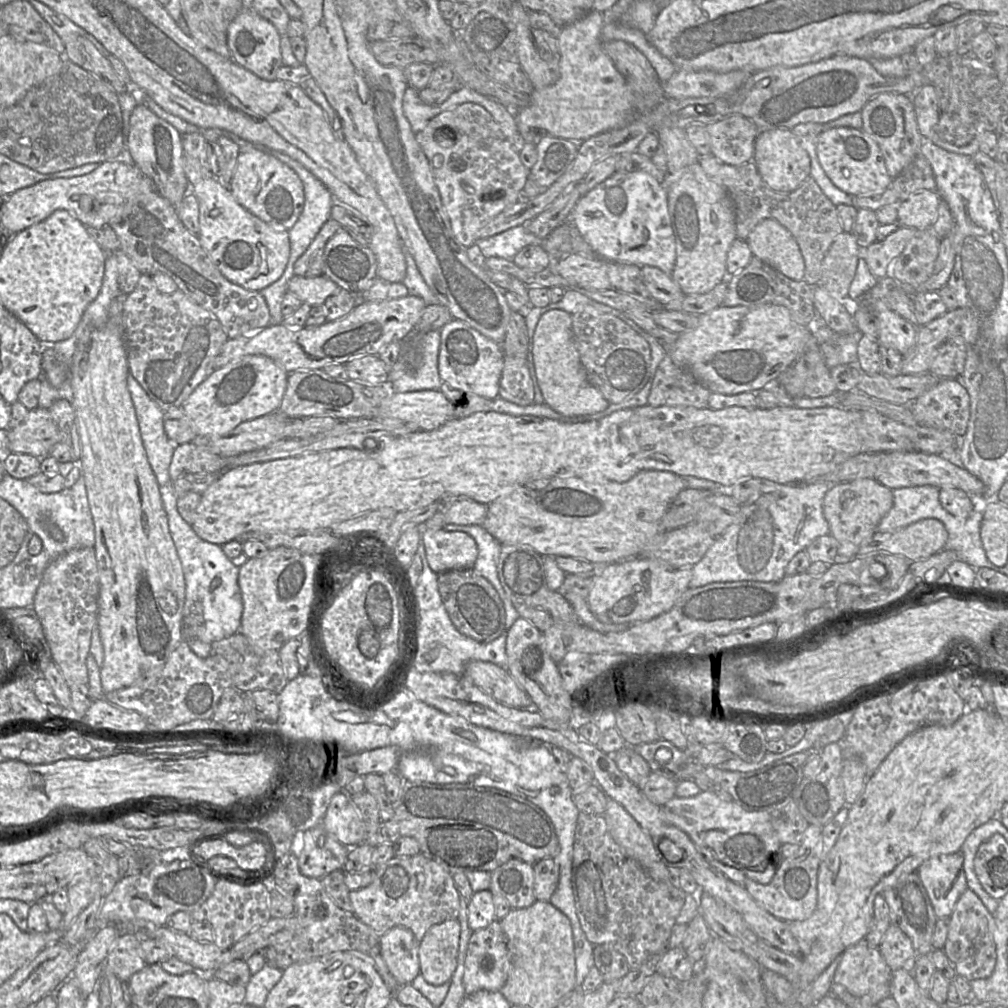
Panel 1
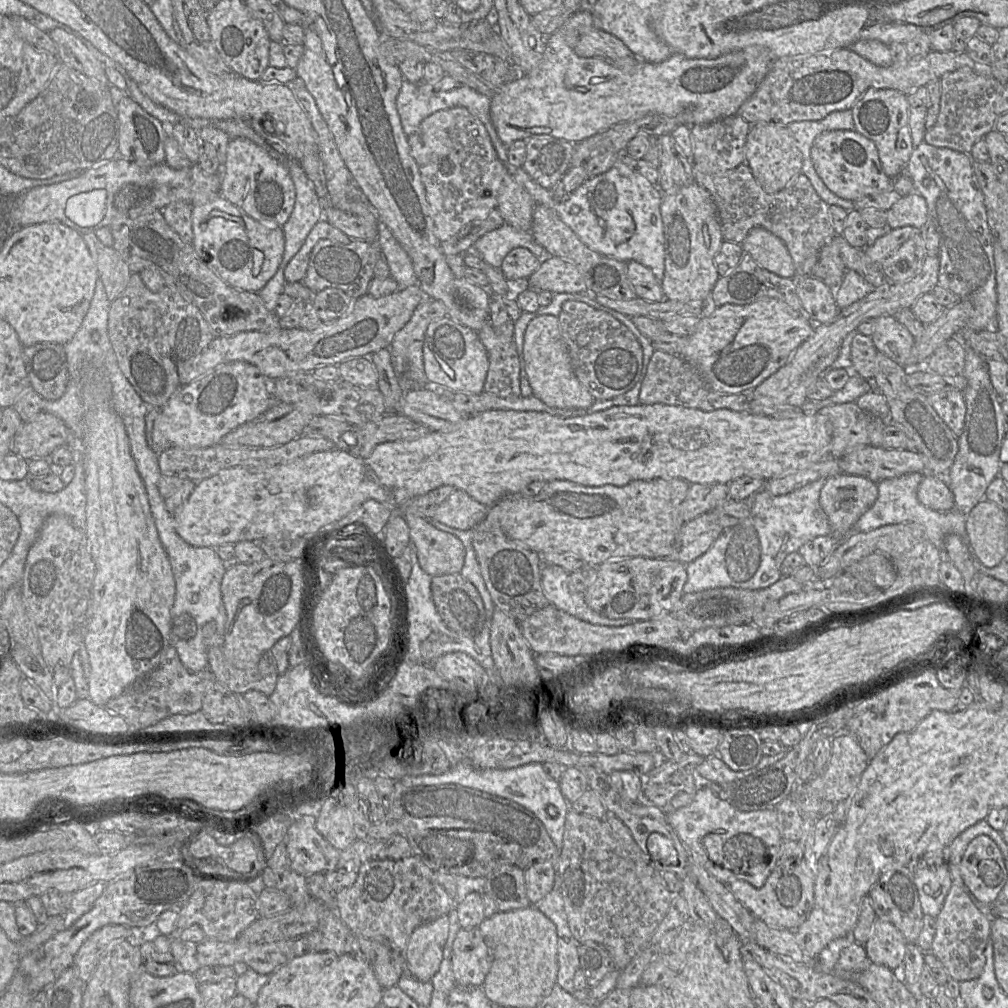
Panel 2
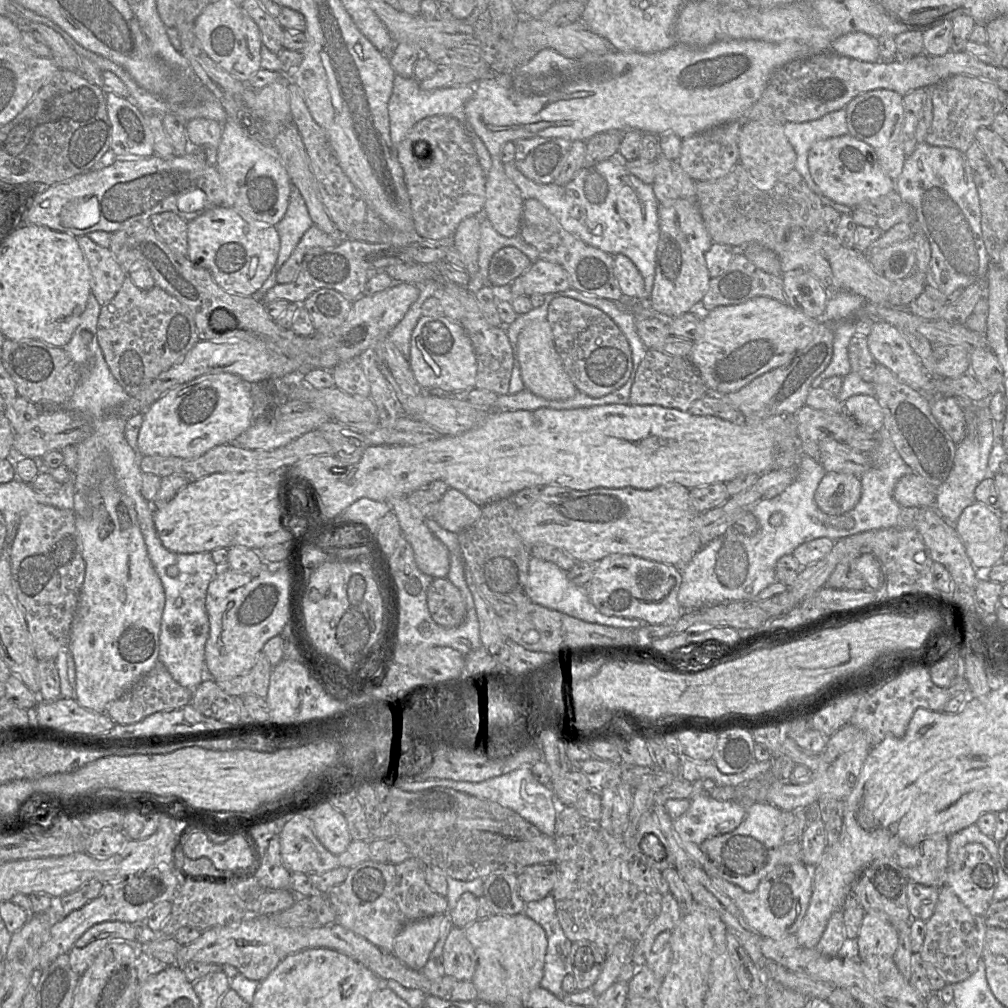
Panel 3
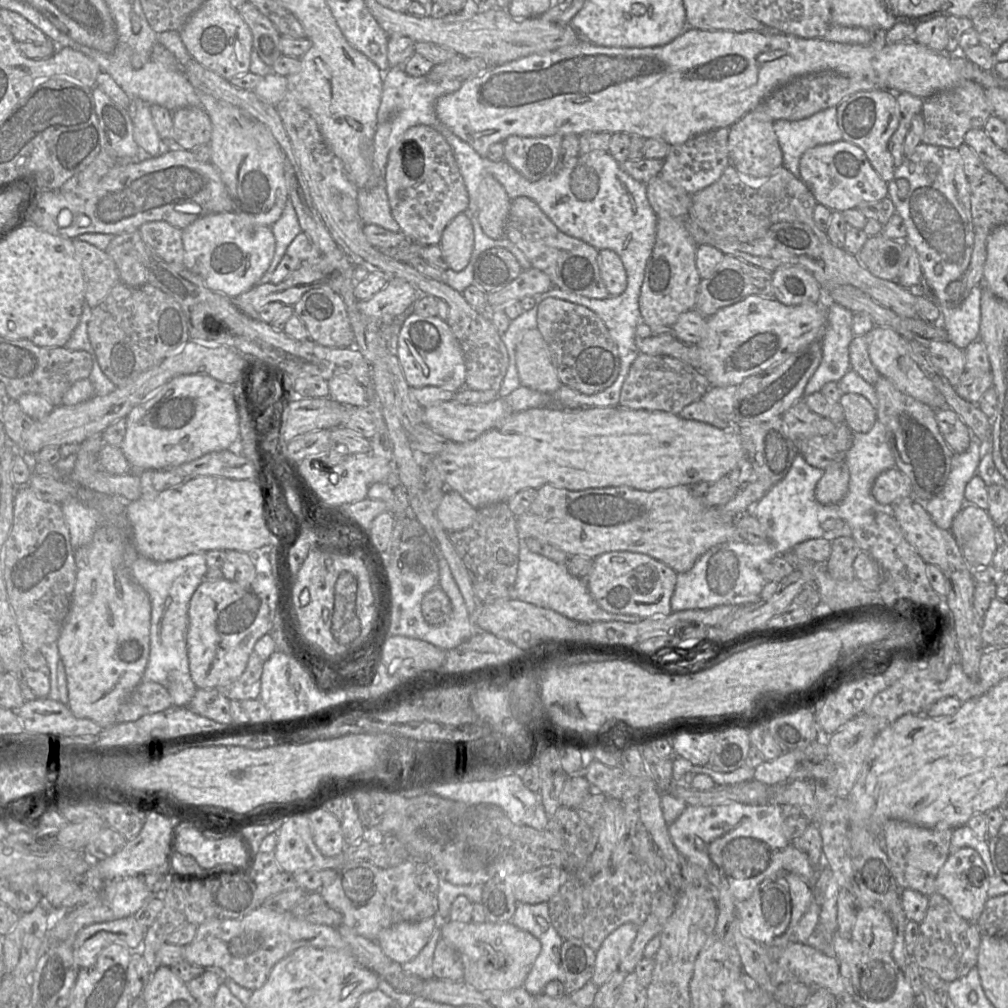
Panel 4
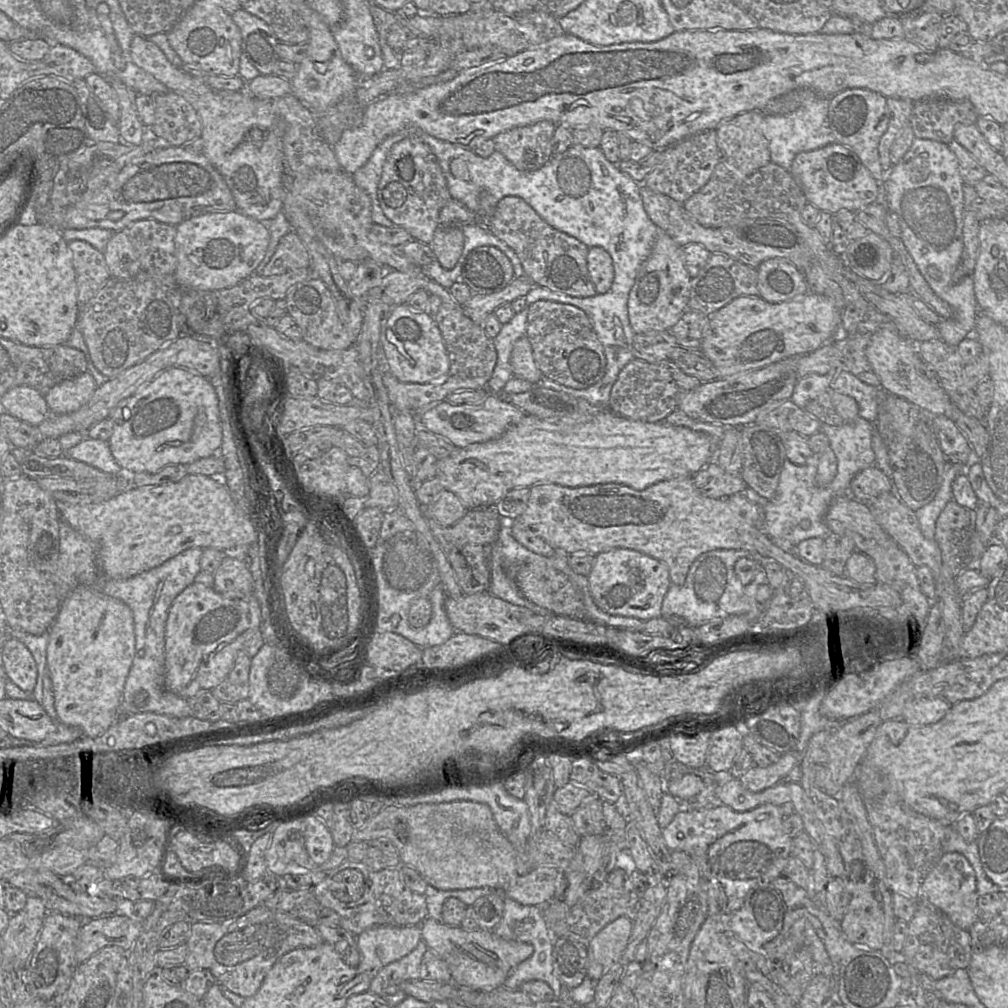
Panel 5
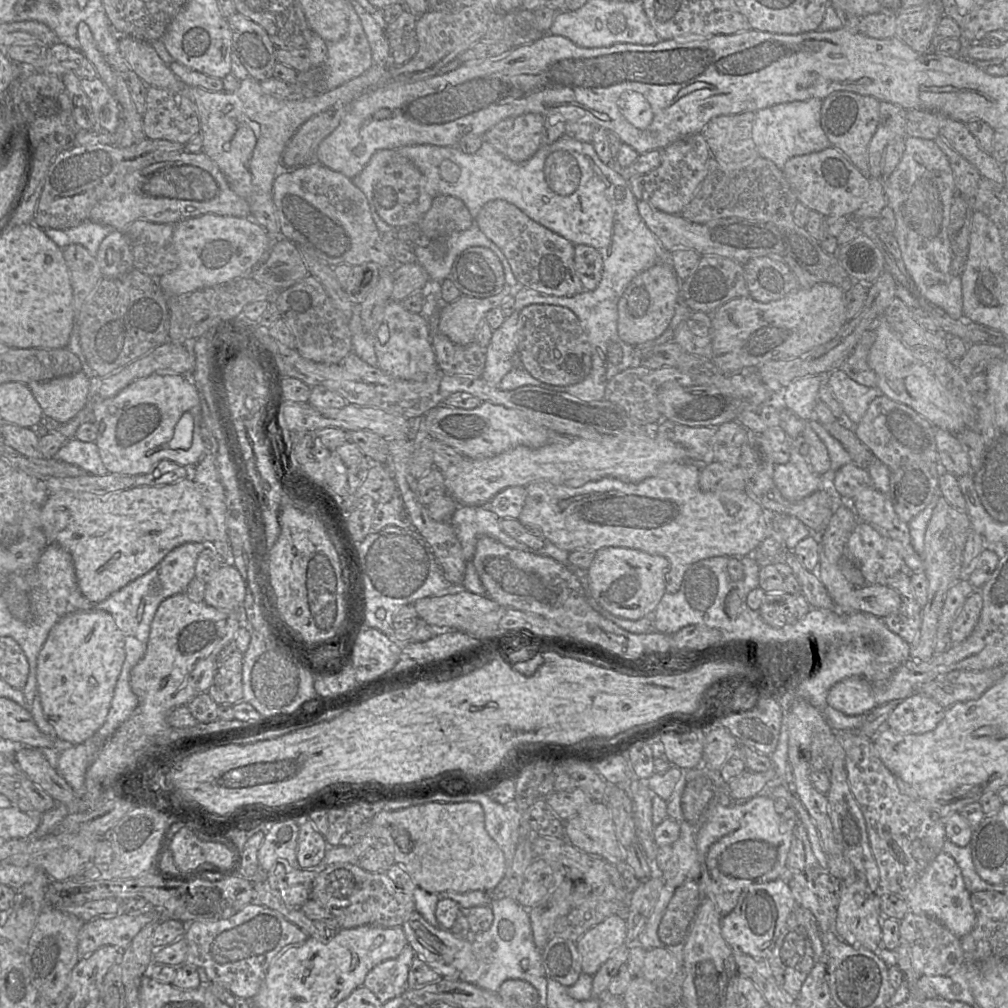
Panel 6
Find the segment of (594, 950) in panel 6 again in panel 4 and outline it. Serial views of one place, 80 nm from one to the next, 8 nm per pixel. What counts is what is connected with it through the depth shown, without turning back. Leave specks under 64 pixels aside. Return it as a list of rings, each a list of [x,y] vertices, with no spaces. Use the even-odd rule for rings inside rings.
[[[626,923],[609,934],[596,951],[596,960],[592,982],[600,987],[619,970],[619,966],[628,954],[635,937],[637,926]]]

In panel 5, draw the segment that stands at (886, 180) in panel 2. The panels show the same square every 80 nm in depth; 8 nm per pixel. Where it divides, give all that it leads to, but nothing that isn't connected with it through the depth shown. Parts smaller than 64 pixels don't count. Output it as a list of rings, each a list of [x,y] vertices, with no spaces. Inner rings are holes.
[[[837,142],[797,154],[789,172],[801,187],[807,202],[831,214],[841,209],[856,212],[876,202],[879,194],[879,182],[862,164],[857,154]]]

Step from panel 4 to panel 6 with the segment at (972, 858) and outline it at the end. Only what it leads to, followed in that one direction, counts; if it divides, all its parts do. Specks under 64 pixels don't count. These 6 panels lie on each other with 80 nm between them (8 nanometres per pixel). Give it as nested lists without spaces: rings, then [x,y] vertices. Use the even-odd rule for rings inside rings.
[[[942,851],[927,866],[906,897],[906,901],[910,912],[938,920],[956,937],[962,939],[975,926],[975,913],[970,896],[971,893],[965,887],[958,864],[950,855]]]

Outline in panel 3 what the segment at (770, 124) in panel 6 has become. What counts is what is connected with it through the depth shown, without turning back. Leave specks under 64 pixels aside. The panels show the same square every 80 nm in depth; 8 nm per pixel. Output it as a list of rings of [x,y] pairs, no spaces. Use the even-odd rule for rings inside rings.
[[[845,109],[830,112],[808,122],[789,122],[783,125],[785,136],[796,153],[794,170],[806,181],[808,187],[821,199],[823,205],[833,207],[839,213],[851,213],[856,207],[839,204],[826,197],[813,181],[808,167],[808,152],[814,143],[848,134]]]

